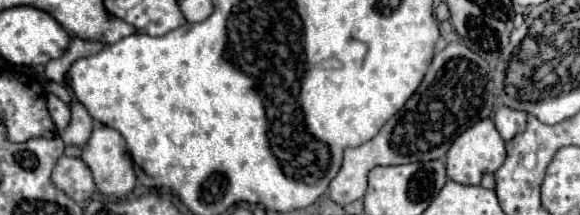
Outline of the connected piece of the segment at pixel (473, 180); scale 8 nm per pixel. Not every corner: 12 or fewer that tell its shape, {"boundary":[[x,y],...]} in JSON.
{"boundary":[[492,119],[466,129],[446,153],[448,177],[480,185],[506,159]]}

